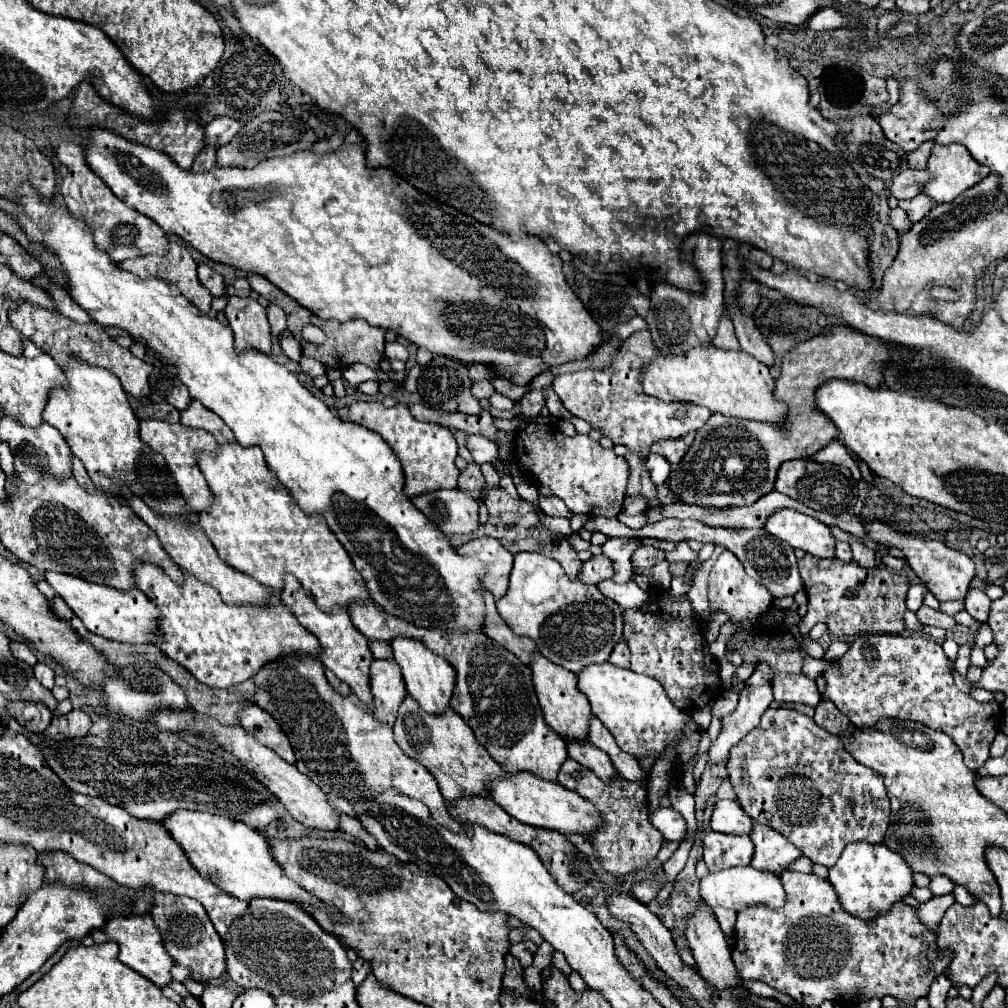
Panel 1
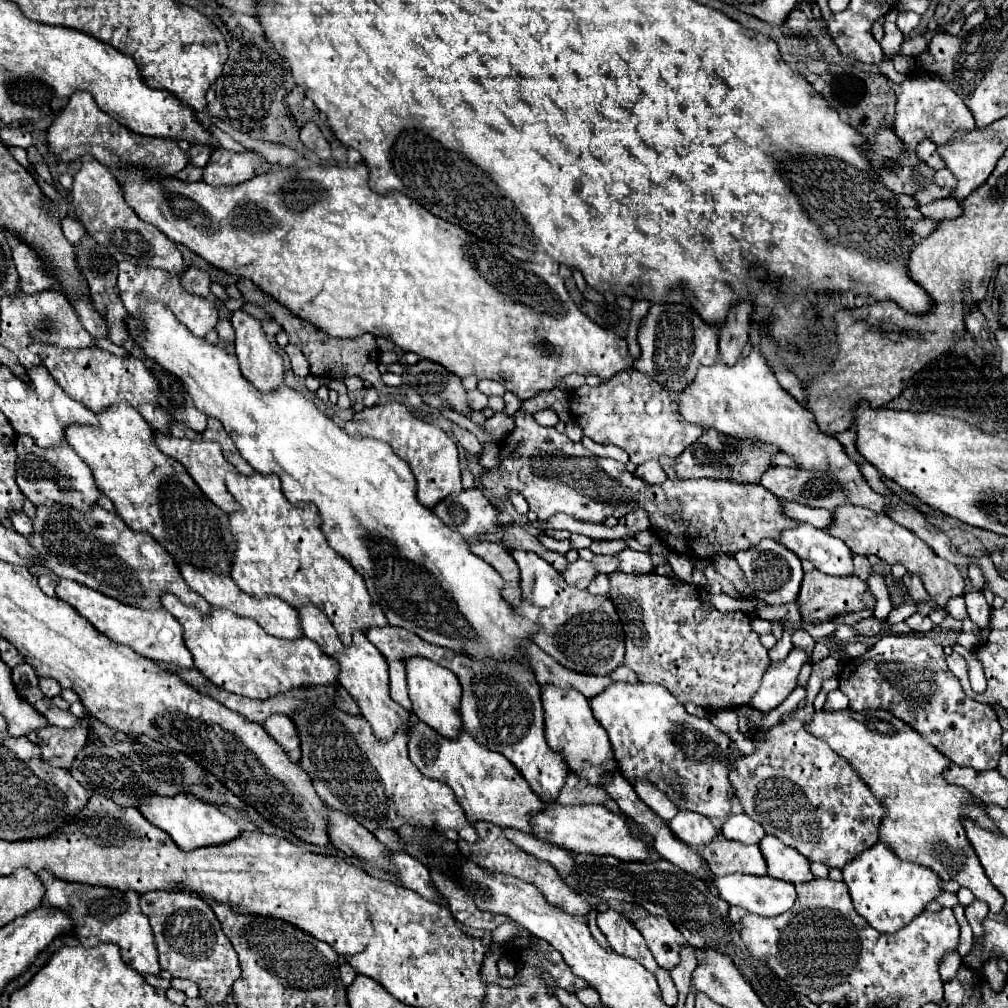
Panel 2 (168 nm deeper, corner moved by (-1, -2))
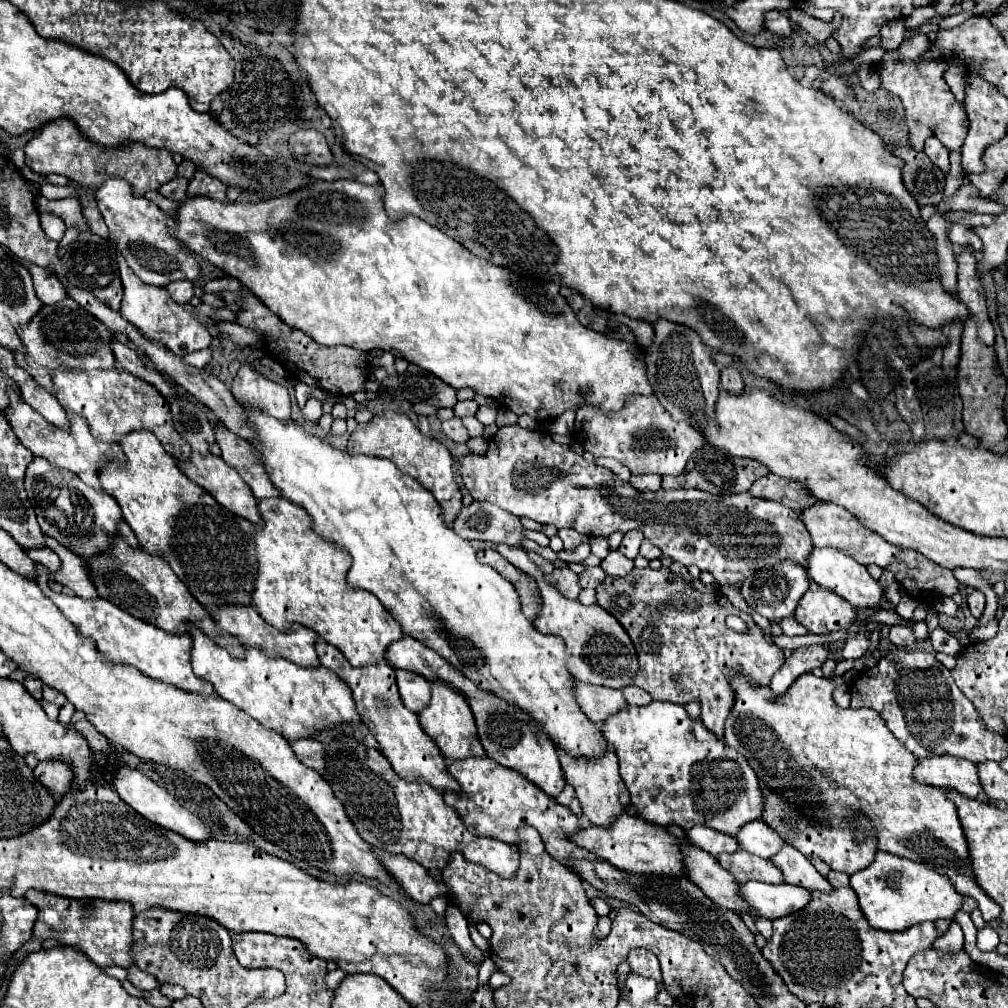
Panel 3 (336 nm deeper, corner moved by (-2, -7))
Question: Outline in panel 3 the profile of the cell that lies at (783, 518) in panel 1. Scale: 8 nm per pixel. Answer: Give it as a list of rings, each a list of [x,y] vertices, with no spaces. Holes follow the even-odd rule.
[[[814,547],[812,553],[808,555],[808,565],[806,565],[808,575],[824,589],[830,589],[834,593],[838,593],[840,597],[848,599],[854,607],[858,609],[866,609],[866,607],[882,607],[886,603],[886,595],[884,589],[880,587],[878,581],[874,581],[866,567],[860,565],[858,561],[854,561],[850,555],[842,553],[836,547]]]

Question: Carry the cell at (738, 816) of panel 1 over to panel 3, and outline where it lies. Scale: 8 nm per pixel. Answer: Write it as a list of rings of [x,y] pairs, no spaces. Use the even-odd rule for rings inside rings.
[[[760,819],[742,825],[742,829],[736,835],[736,841],[744,851],[764,859],[770,859],[784,845],[784,841]]]

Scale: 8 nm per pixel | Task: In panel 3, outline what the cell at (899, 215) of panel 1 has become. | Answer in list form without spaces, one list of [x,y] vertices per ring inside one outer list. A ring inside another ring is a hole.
[[[952,223],[952,225],[948,227],[948,239],[950,239],[952,243],[958,243],[958,245],[970,245],[970,247],[974,247],[976,251],[982,249],[982,241],[978,241],[978,237],[972,235],[972,229],[970,229],[970,227],[962,227],[962,225],[958,225],[958,223]]]

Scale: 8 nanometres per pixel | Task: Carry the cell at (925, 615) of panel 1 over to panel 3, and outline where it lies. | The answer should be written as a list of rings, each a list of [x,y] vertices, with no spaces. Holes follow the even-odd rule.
[[[894,625],[890,629],[890,641],[896,645],[896,647],[914,647],[916,643],[916,637],[914,637],[914,631],[910,625]]]

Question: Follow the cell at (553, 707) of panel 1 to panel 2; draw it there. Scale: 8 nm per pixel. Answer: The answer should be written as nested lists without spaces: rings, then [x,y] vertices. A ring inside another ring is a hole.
[[[545,686],[541,692],[541,700],[545,710],[547,744],[559,756],[563,756],[563,762],[569,766],[569,772],[581,776],[593,786],[601,786],[605,772],[615,770],[615,758],[613,758],[613,748],[607,738],[607,732],[601,724],[597,724],[587,698],[581,696],[581,692],[577,692],[575,688]]]

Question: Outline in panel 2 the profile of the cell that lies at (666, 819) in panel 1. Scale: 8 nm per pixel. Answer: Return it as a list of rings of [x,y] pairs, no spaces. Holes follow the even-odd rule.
[[[681,810],[671,822],[667,822],[673,834],[689,846],[705,846],[721,836],[721,832],[713,826],[713,822],[701,814]]]

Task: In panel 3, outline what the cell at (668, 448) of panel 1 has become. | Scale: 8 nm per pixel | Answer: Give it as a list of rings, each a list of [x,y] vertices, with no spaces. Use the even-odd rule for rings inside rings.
[[[706,443],[702,449],[698,449],[698,453],[694,453],[694,457],[690,457],[690,461],[686,465],[686,471],[682,475],[662,477],[662,487],[664,489],[694,487],[694,489],[702,489],[702,491],[708,491],[708,493],[714,493],[714,495],[732,495],[732,493],[748,491],[758,477],[764,477],[768,473],[770,473],[770,469],[764,467],[756,459],[734,457],[734,455],[726,453],[726,449],[718,449],[718,447],[712,447],[712,445]]]

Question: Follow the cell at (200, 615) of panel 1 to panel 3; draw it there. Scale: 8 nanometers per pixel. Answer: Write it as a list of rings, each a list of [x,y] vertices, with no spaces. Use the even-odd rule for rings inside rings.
[[[190,625],[190,637],[194,673],[210,681],[216,695],[234,703],[264,727],[280,733],[284,739],[310,737],[314,731],[342,721],[360,721],[350,687],[322,665],[300,667],[284,657],[270,657],[252,645],[242,645],[244,657],[234,657],[194,625]]]

